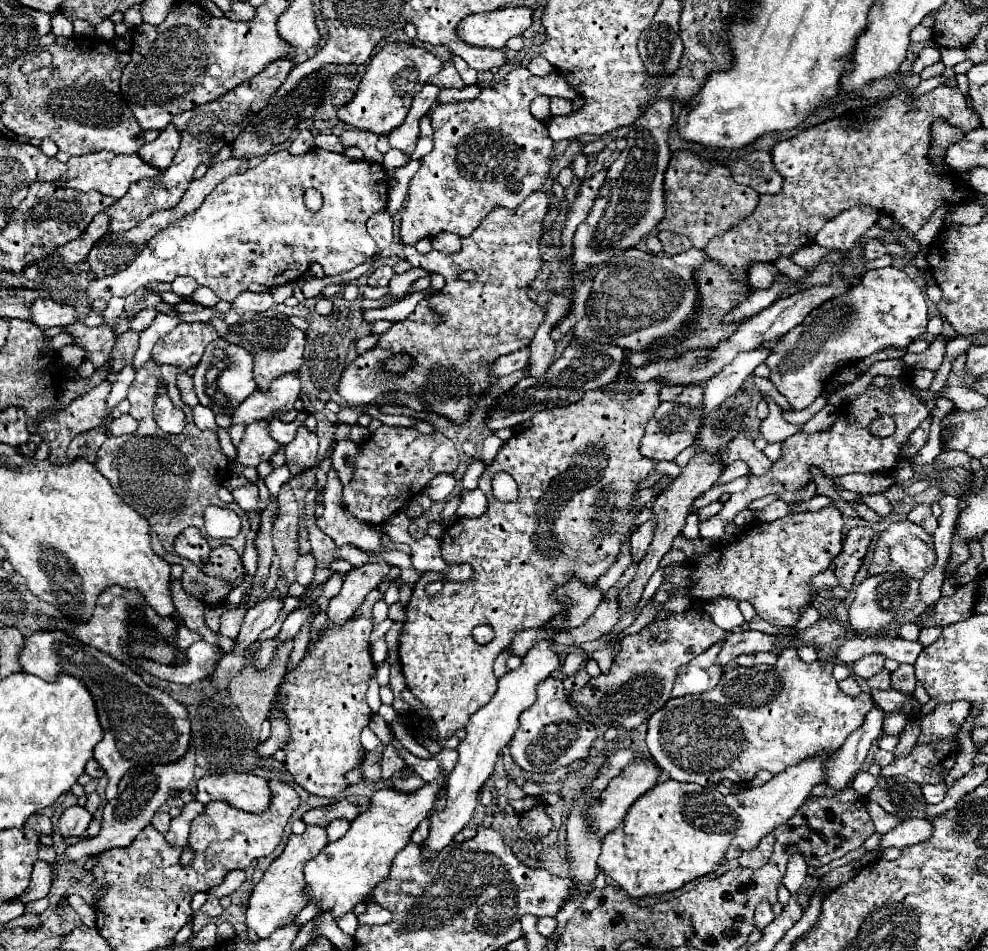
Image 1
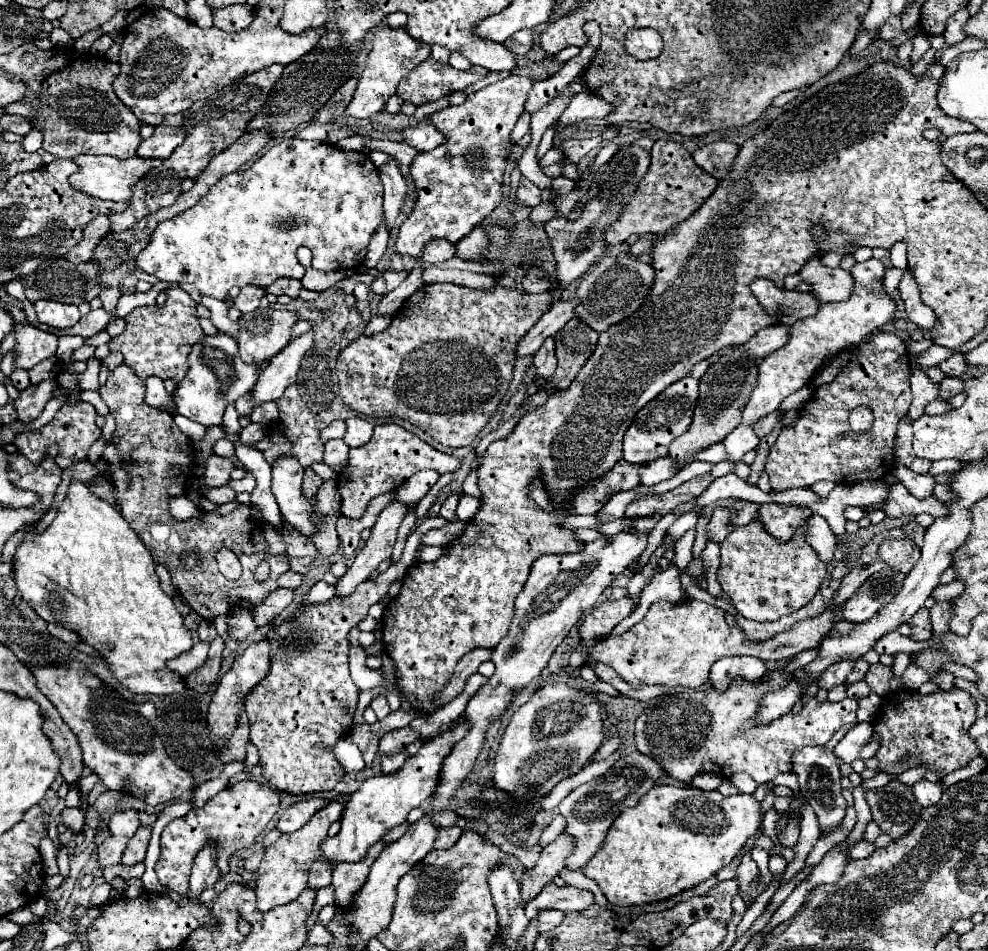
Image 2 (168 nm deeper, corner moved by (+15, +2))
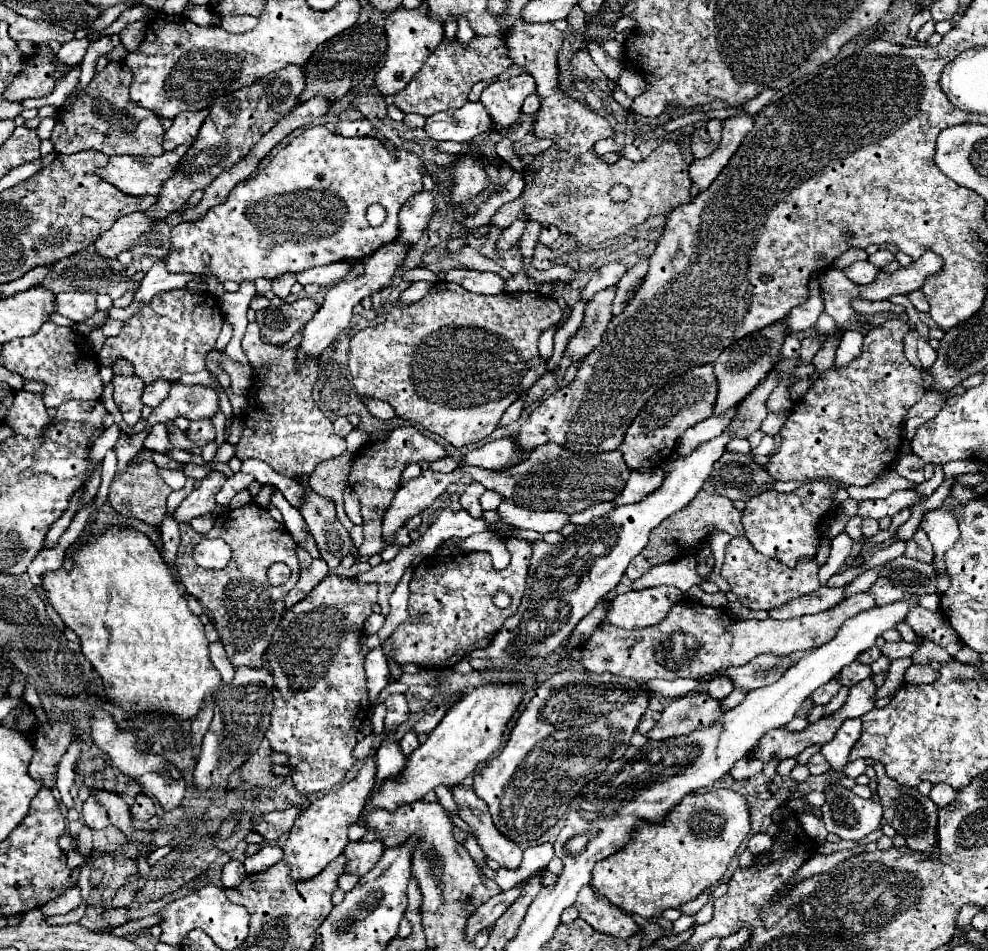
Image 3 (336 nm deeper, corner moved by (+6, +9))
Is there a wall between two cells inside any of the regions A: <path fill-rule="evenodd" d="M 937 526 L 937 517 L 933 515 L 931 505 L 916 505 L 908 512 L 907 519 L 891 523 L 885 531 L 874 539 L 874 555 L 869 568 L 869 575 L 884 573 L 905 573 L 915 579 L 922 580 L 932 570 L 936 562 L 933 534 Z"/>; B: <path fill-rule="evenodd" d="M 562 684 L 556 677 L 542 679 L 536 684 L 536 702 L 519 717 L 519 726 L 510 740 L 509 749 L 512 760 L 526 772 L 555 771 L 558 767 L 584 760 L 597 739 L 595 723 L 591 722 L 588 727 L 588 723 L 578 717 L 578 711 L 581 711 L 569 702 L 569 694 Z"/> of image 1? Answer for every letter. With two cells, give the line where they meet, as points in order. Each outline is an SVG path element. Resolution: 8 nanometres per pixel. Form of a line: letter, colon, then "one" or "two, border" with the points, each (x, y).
A: two, border (907, 519), (911, 519), (921, 525), (932, 535)
B: one

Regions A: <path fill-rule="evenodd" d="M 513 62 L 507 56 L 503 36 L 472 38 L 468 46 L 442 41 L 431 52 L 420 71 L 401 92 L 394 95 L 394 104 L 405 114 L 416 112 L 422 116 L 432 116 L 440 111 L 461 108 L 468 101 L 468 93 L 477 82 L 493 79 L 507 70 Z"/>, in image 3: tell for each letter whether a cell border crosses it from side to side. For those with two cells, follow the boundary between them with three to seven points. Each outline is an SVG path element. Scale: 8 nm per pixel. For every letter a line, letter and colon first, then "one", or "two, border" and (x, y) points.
A: one

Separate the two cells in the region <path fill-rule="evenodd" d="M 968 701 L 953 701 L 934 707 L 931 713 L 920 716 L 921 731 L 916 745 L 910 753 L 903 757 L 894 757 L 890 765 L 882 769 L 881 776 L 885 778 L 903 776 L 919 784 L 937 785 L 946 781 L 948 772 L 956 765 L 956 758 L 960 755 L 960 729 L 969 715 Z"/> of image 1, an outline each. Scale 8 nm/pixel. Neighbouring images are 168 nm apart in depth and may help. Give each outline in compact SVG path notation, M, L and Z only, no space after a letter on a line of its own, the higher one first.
M953 701L934 707L931 713L920 716L921 731L918 743L937 742L957 735L969 715L968 701Z
M960 730L957 735L937 739L937 742L917 742L910 753L894 757L890 765L883 767L881 776L903 776L919 784L944 783L948 772L956 765L956 758L962 751L960 747Z

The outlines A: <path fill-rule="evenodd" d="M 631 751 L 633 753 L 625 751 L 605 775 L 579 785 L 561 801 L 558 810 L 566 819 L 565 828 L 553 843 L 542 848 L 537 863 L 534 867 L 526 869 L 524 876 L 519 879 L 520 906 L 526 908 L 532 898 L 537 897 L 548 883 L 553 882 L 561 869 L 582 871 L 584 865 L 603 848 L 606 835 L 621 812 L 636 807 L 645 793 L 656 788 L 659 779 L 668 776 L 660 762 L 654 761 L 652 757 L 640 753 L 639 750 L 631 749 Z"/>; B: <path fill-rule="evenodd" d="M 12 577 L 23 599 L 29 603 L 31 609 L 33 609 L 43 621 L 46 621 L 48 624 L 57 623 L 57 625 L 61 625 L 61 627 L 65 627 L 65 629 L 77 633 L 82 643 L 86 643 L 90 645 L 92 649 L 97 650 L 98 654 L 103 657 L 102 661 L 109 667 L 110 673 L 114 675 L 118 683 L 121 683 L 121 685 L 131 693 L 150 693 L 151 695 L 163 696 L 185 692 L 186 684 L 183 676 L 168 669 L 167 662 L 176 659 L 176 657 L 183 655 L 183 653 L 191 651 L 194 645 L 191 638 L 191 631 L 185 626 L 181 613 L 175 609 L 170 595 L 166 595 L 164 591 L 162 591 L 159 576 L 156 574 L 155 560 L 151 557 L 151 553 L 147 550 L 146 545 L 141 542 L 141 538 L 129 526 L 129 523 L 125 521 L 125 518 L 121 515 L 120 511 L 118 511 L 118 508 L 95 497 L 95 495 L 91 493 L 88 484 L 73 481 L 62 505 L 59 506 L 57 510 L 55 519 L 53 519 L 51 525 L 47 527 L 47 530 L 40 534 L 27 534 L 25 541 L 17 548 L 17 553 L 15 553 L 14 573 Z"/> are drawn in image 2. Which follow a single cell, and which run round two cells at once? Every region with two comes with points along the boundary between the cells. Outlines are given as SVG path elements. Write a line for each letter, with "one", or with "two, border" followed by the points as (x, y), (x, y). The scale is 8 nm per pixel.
A: two, border (562, 832), (573, 840), (572, 850), (564, 859), (565, 867)
B: one

